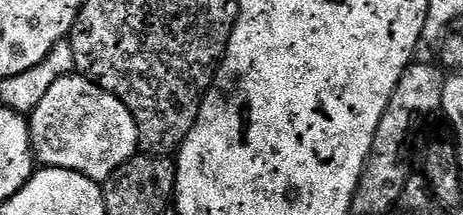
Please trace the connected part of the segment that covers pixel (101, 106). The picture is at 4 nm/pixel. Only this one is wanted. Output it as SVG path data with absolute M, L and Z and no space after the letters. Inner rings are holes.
M55 77L50 85L42 90L39 102L28 114L32 154L43 167L55 166L80 172L95 180L106 180L117 166L139 153L138 125L126 105L116 96L112 96L112 92L100 88L88 78L73 77Z

